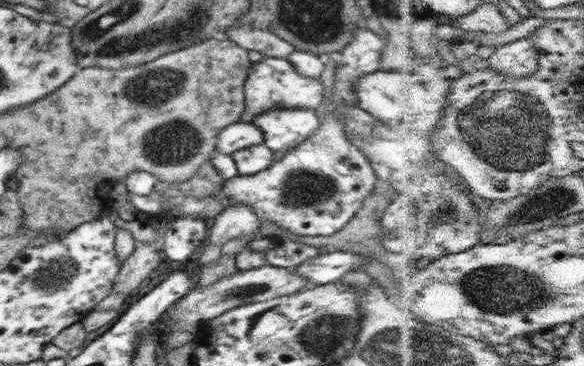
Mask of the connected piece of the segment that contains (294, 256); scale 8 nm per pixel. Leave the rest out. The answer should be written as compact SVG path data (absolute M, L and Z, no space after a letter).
M282 242L264 251L267 263L274 267L294 268L318 255L318 249L303 242Z

